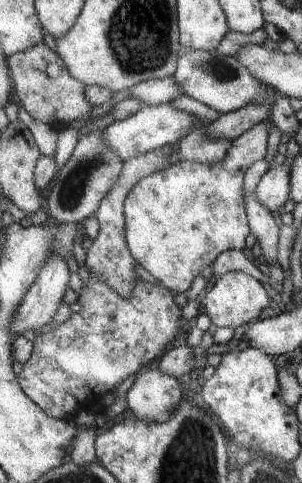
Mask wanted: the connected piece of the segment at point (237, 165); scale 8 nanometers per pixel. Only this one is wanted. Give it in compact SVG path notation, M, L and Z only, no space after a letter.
M271 119L257 124L233 141L229 156L221 164L199 164L181 161L172 164L147 178L141 179L127 195L124 204L127 244L137 262L153 277L176 293L190 290L193 280L205 268L211 268L217 256L233 249L247 249L245 240L252 233L246 208L246 172L265 158L267 138L273 126Z

